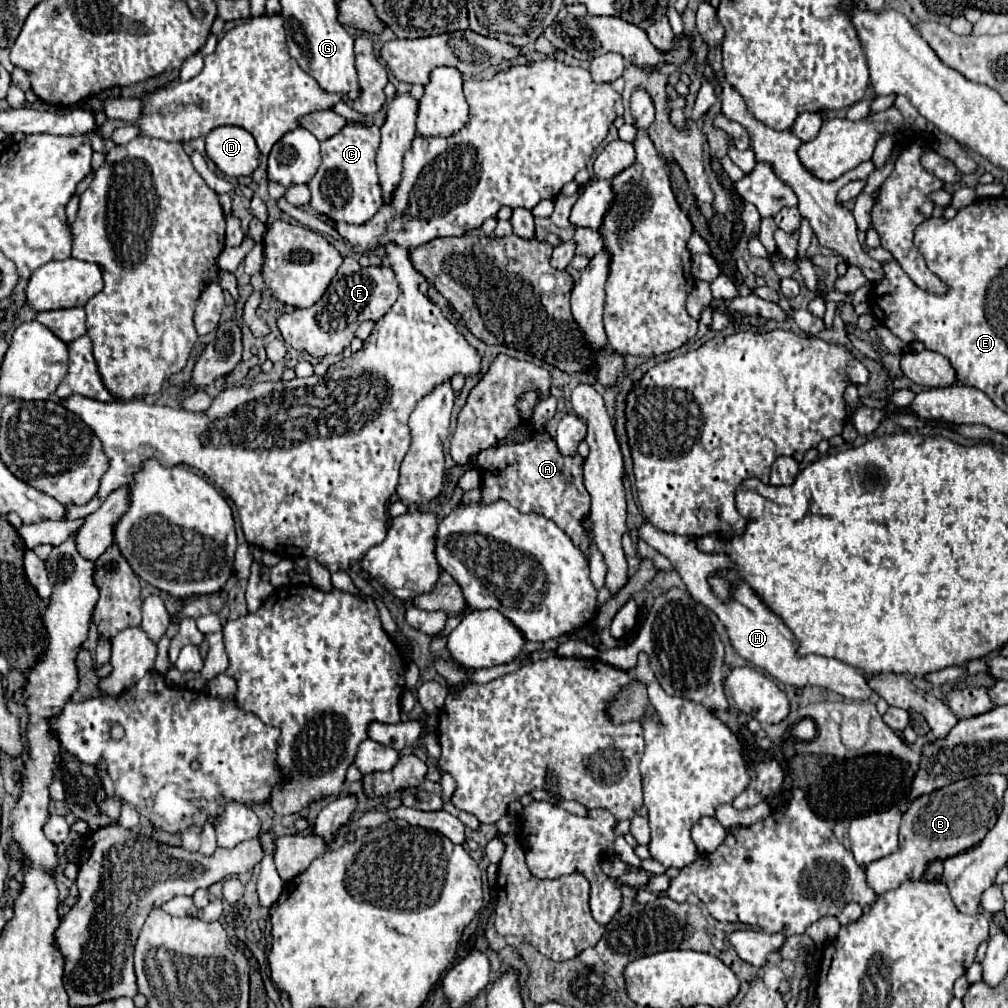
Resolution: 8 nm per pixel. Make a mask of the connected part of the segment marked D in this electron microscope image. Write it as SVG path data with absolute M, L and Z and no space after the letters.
M221 125L205 137L207 155L227 177L251 175L259 167L259 149L249 131L237 125Z

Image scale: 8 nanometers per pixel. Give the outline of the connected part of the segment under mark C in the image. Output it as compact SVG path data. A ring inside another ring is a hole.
M345 125L339 133L321 143L323 163L315 177L309 181L311 207L327 215L335 223L363 225L381 207L381 187L377 179L375 155L379 149L379 127Z

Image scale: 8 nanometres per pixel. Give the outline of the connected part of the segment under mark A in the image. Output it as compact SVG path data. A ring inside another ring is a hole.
M539 429L527 441L513 445L493 445L471 457L469 465L481 469L481 503L493 503L499 499L509 501L521 513L539 513L561 527L573 541L573 545L589 561L589 531L583 525L589 517L589 493L583 485L583 457L563 455L557 449L555 439Z

